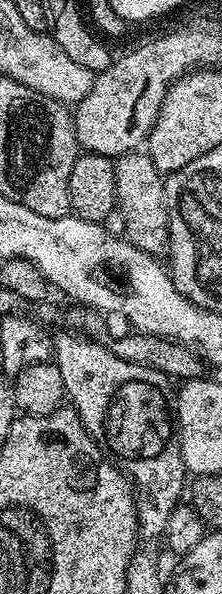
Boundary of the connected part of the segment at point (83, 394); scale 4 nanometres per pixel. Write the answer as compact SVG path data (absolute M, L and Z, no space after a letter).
M64 329L61 332L61 335L57 334L54 339L54 364L56 363L57 371L55 374L62 384L67 402L75 407L76 412L80 414L82 425L90 433L92 440L97 443L100 437L100 417L104 413L108 395L124 379L130 379L134 375L136 377L148 375L144 373L147 366L142 365L142 369L138 369L138 364L134 361L126 361L118 357L107 345L95 343L83 333L71 329Z

